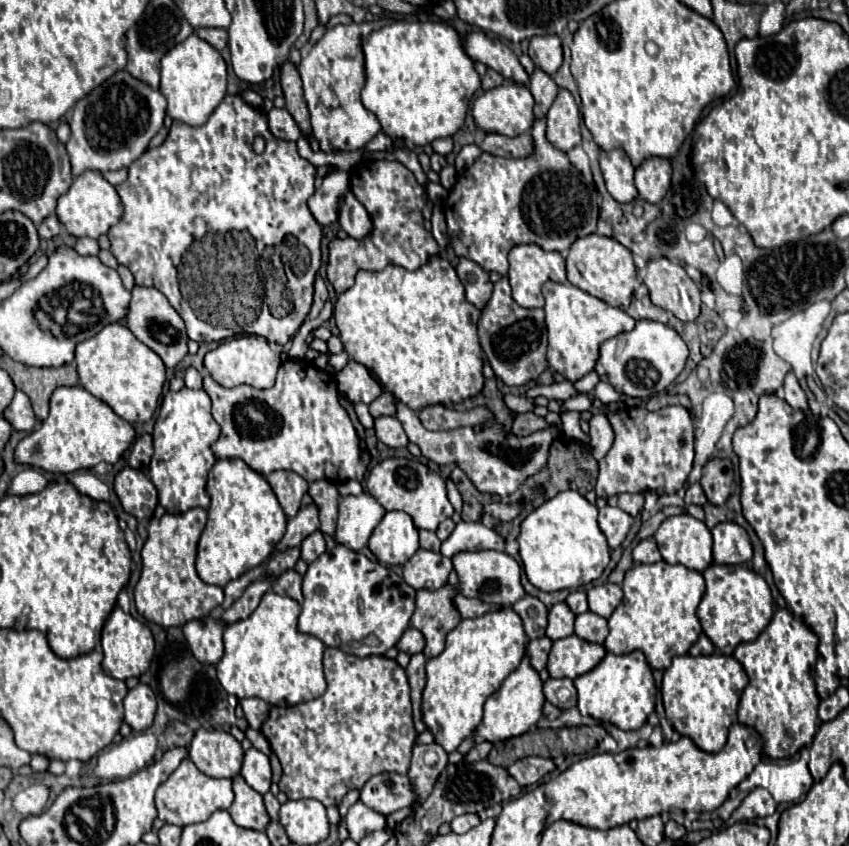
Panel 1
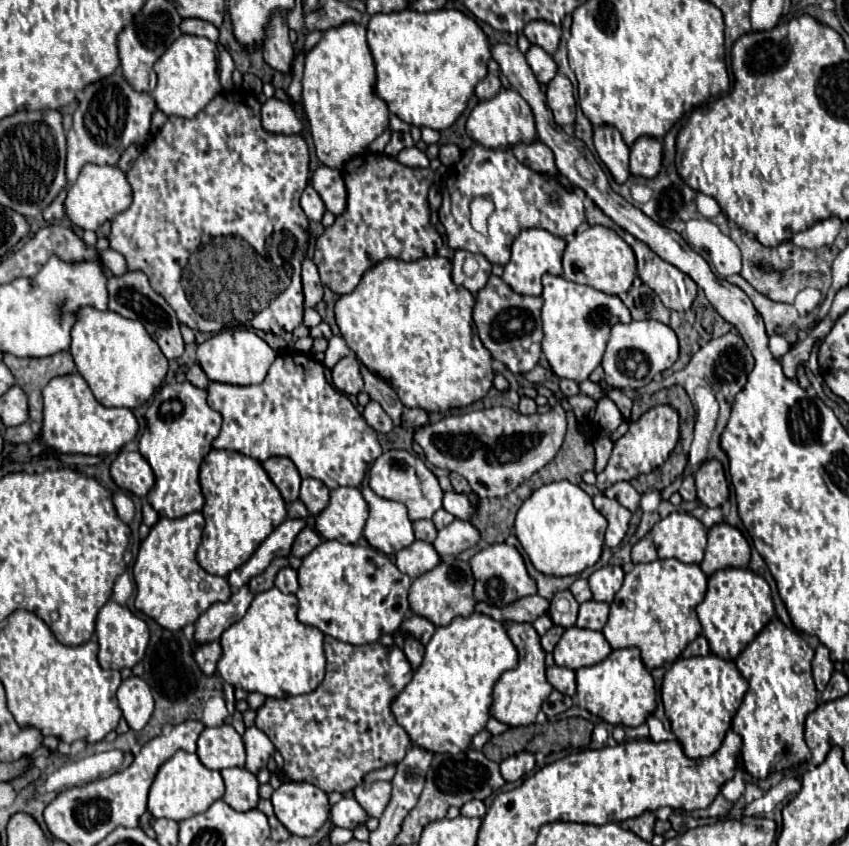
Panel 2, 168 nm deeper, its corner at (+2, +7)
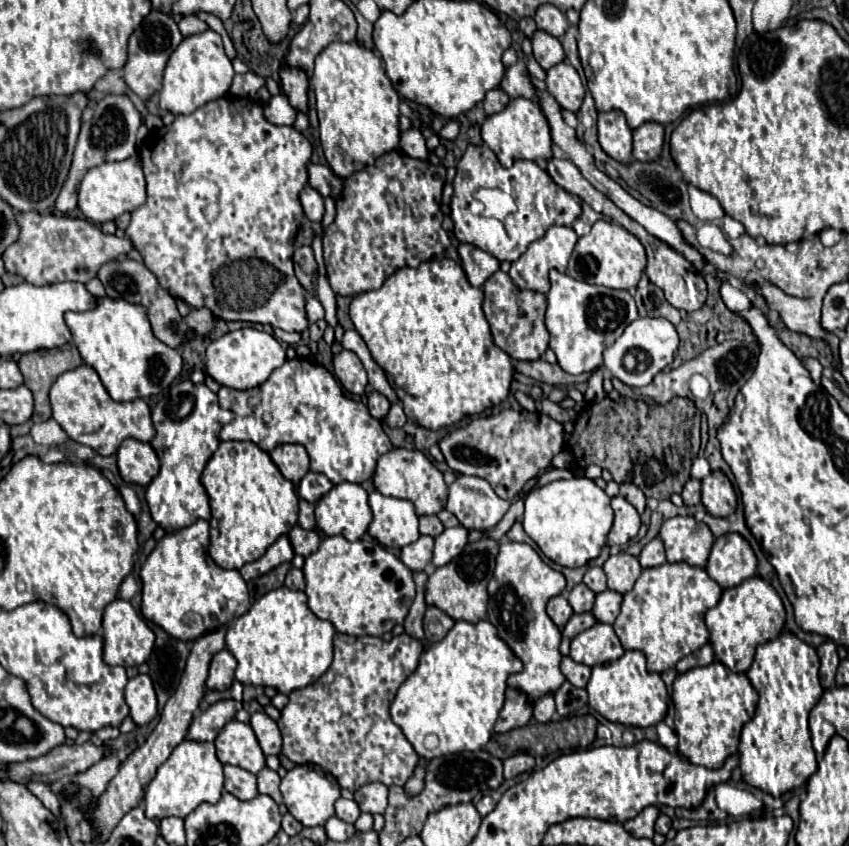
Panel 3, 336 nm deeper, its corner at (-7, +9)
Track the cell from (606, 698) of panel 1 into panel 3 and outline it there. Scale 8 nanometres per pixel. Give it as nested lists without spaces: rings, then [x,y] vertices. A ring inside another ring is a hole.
[[[626,651],[620,659],[592,667],[592,677],[586,685],[590,707],[612,723],[626,727],[650,727],[664,719],[668,709],[668,693],[660,673],[646,669],[646,657],[642,651]]]

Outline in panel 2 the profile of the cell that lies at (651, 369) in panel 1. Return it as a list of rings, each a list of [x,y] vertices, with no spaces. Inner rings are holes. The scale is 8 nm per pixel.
[[[643,319],[631,321],[627,325],[615,325],[611,329],[611,337],[607,341],[607,349],[603,355],[603,381],[609,387],[617,389],[641,389],[653,381],[653,377],[665,369],[669,369],[679,357],[679,341],[675,331],[659,321]]]

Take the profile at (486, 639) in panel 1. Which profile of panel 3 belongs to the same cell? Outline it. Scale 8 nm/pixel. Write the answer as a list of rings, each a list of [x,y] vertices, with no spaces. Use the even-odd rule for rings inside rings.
[[[488,619],[478,623],[456,621],[442,641],[424,649],[418,669],[398,689],[390,707],[392,721],[402,729],[416,753],[426,759],[482,749],[504,705],[506,679],[522,669],[522,661]],[[426,735],[438,737],[436,749],[424,747]]]

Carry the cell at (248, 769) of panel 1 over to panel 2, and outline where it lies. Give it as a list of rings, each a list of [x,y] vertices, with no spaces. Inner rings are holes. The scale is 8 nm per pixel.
[[[255,725],[245,729],[243,743],[245,743],[245,751],[247,751],[247,765],[245,767],[251,773],[257,773],[261,767],[265,767],[269,757],[275,753],[271,739],[261,729],[257,729]]]

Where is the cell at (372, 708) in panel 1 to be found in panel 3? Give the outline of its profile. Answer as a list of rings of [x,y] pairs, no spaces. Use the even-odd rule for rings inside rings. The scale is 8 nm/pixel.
[[[336,633],[334,637],[334,661],[320,677],[320,681],[292,691],[288,705],[280,711],[280,719],[276,721],[284,739],[282,753],[292,763],[312,763],[320,765],[324,771],[336,777],[336,781],[350,791],[360,789],[364,783],[380,781],[384,785],[404,785],[408,777],[412,775],[412,769],[416,767],[418,753],[410,745],[410,741],[404,737],[402,729],[390,719],[390,701],[398,687],[418,669],[420,655],[424,651],[424,645],[406,633],[394,637],[390,643],[380,641],[378,637],[362,635],[342,635]]]

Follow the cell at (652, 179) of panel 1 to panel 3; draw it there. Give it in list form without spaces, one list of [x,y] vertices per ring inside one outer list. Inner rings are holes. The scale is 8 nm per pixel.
[[[644,123],[634,129],[634,159],[642,163],[656,161],[664,147],[664,127],[660,123]]]

